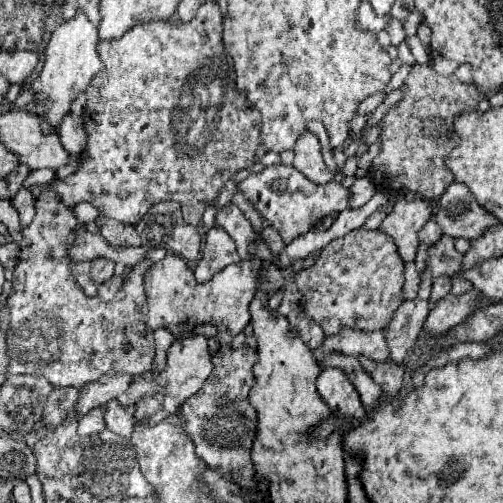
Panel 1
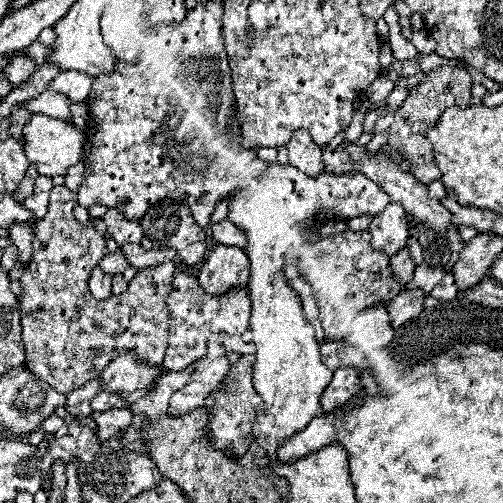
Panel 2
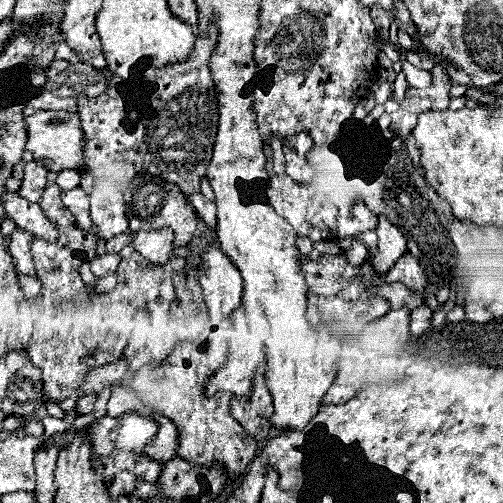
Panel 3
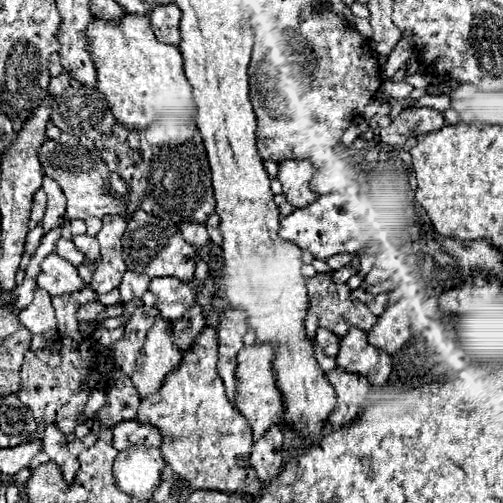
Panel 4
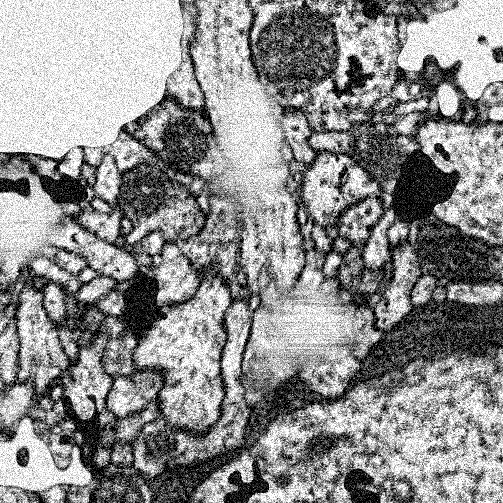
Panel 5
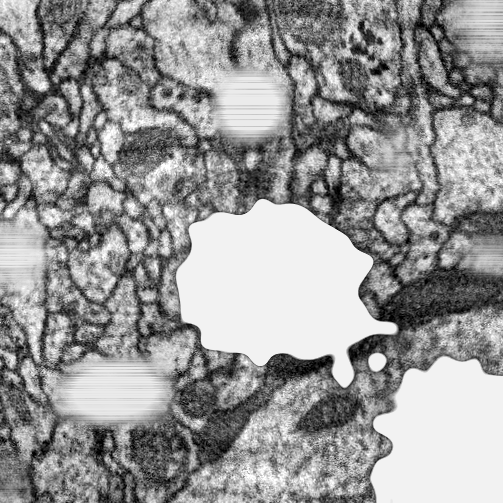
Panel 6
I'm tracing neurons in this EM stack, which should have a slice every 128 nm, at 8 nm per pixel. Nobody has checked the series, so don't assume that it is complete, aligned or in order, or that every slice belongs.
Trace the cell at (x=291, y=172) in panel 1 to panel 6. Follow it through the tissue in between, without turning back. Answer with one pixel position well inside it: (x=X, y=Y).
(x=375, y=148)

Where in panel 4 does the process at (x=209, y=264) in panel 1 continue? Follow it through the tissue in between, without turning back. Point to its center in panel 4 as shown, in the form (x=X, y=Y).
(x=232, y=328)

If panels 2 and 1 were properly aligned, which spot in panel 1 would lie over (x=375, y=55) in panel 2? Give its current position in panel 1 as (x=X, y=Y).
(x=380, y=61)

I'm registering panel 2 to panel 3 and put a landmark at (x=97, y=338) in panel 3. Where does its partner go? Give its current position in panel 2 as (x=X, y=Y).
(x=94, y=349)

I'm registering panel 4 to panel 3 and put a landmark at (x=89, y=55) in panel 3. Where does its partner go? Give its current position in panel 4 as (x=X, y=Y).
(x=76, y=83)

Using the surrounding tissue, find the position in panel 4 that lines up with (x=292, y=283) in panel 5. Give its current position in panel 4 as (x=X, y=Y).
(x=290, y=304)

